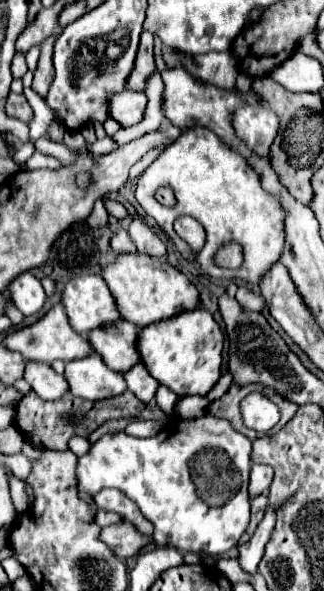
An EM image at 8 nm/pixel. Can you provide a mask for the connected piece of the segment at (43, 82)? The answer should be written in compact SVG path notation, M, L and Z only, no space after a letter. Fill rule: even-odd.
M47 39L47 43L43 43L41 57L39 57L39 63L37 63L37 69L35 69L35 77L33 77L33 85L31 85L31 89L41 97L47 95L47 91L49 91L49 87L53 83L53 75L55 75L53 61L51 61L53 43L55 43L55 39Z

